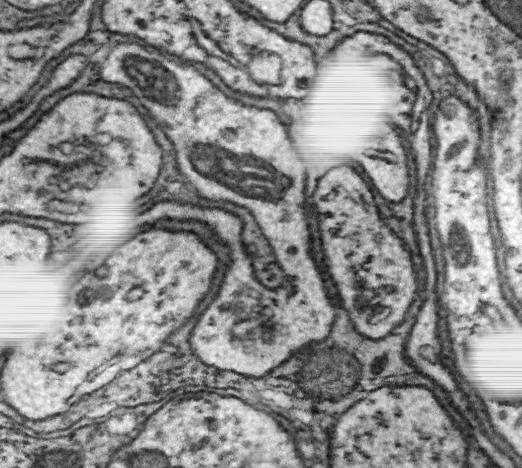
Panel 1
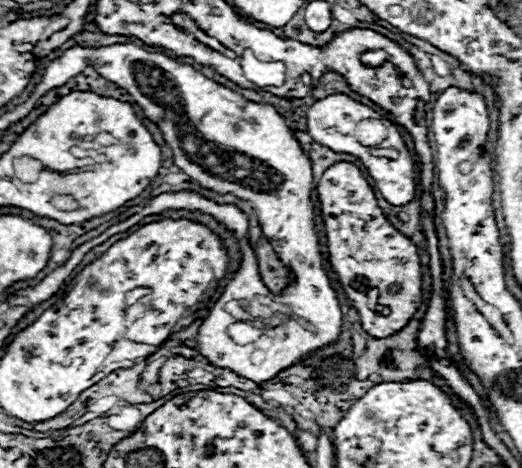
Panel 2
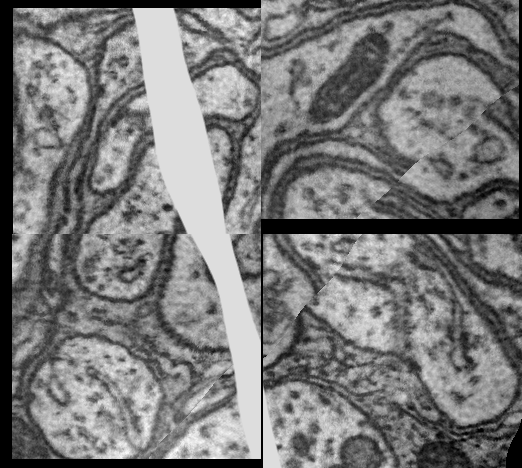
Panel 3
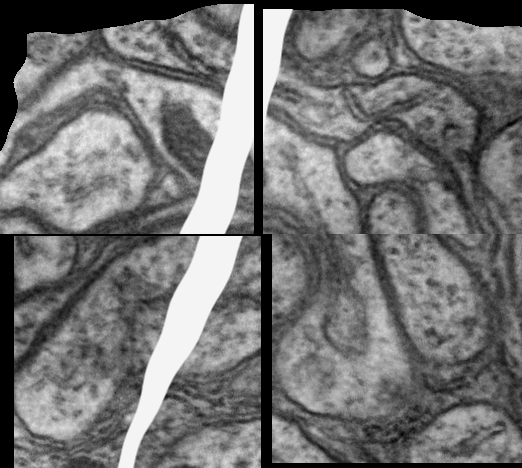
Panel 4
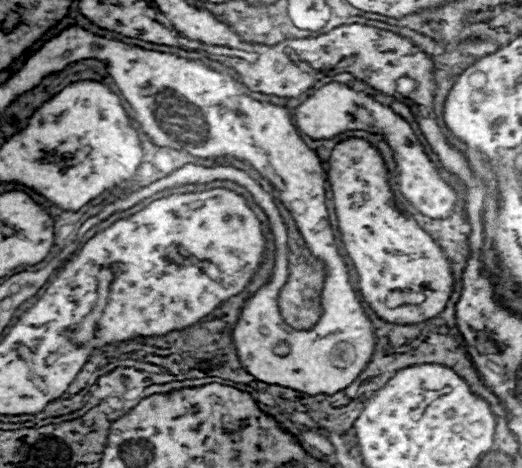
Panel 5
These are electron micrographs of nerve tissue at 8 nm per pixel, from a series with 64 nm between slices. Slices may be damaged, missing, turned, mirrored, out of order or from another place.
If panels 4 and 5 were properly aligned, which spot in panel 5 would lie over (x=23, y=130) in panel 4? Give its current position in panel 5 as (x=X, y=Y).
(x=7, y=110)

